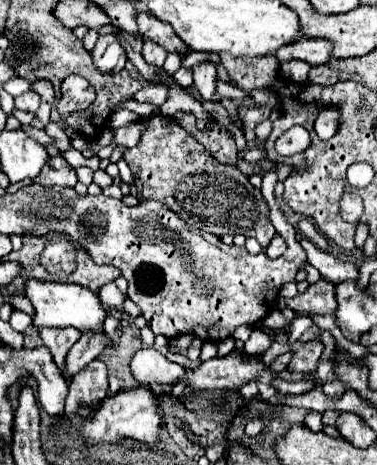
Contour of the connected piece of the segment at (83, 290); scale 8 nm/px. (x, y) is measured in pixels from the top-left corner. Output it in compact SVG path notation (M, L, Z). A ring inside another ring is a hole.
M29 279L25 287L25 295L37 311L33 317L35 327L75 327L81 333L103 333L107 311L101 305L99 293L91 293L91 289L75 283L39 283L35 279Z

